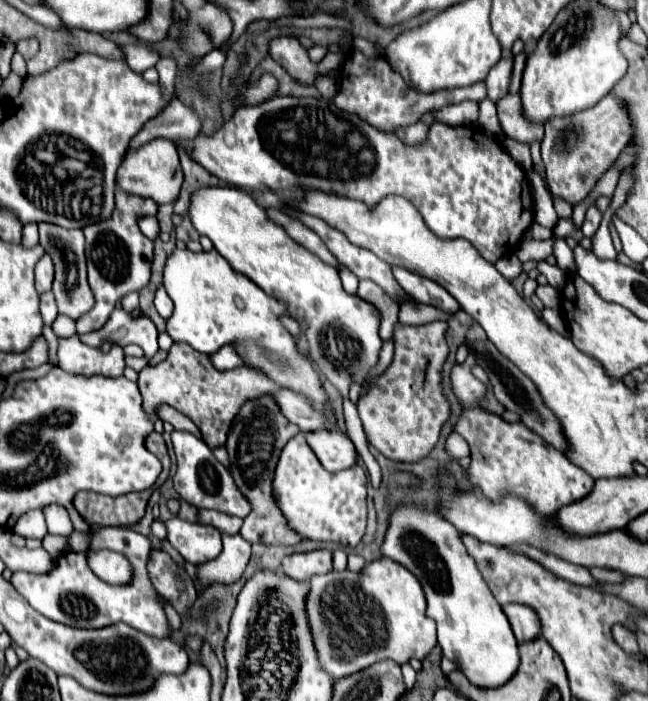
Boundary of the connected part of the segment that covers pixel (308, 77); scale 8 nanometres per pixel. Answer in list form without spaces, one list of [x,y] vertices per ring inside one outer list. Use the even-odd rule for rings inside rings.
[[[276,37],[268,43],[268,55],[280,63],[296,81],[304,85],[312,85],[318,73],[328,73],[332,69],[340,69],[344,55],[328,53],[320,63],[312,63],[308,59],[306,49],[300,45],[296,37]]]

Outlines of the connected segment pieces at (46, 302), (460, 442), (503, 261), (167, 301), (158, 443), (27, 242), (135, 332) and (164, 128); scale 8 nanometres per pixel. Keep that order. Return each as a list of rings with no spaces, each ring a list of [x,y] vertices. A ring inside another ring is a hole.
[[[46,291],[40,295],[40,313],[42,313],[42,319],[46,325],[50,325],[58,317],[58,309],[56,309],[56,301],[54,301],[52,291]]]
[[[452,433],[446,440],[447,453],[459,460],[461,465],[467,468],[470,464],[470,449],[467,442],[457,433]]]
[[[516,255],[500,258],[495,267],[508,280],[518,277],[522,273],[522,262]]]
[[[160,285],[158,289],[156,289],[156,299],[154,299],[154,305],[156,305],[156,311],[160,314],[164,320],[167,320],[173,312],[173,301],[166,293],[166,289]]]
[[[152,433],[152,435],[146,439],[146,447],[148,447],[154,455],[158,455],[158,459],[162,461],[162,473],[160,473],[160,477],[156,479],[156,485],[154,485],[154,487],[160,487],[160,485],[166,481],[168,471],[170,471],[170,457],[168,457],[168,451],[166,451],[166,445],[164,445],[162,435],[160,435],[160,433]]]
[[[26,223],[24,225],[24,239],[22,245],[24,247],[32,247],[38,241],[38,223]]]
[[[114,309],[108,323],[100,331],[82,335],[80,341],[94,349],[100,349],[102,343],[120,345],[120,347],[126,347],[128,343],[136,343],[142,347],[144,359],[148,363],[150,357],[158,351],[156,337],[158,337],[158,329],[146,315],[142,315],[140,319],[132,319],[130,313],[126,313],[124,309]]]
[[[174,99],[156,119],[144,125],[144,129],[130,141],[130,147],[136,149],[158,137],[166,137],[166,139],[196,137],[200,127],[202,123],[198,113],[192,107],[186,107],[182,101]]]

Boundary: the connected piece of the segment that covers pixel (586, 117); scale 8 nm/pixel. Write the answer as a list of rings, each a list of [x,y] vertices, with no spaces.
[[[608,93],[590,109],[574,113],[572,117],[554,117],[552,121],[546,121],[542,161],[552,197],[564,199],[572,207],[582,203],[598,179],[614,165],[620,151],[632,139],[632,119],[624,105],[626,103],[620,101],[614,93]]]

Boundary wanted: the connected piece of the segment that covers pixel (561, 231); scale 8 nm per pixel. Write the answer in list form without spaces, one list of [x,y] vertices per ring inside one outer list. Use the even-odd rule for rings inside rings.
[[[560,219],[552,231],[554,231],[554,235],[558,235],[558,237],[574,237],[577,242],[580,242],[582,239],[582,233],[580,233],[578,229],[574,229],[572,219]]]

